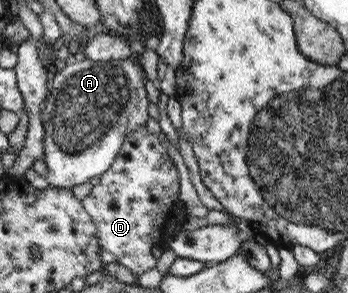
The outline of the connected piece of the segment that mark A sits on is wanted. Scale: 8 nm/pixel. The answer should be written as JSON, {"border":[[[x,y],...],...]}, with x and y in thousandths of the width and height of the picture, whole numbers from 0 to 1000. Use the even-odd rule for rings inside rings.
{"border":[[[224,195],[155,225],[149,235],[147,304],[135,314],[124,372],[118,372],[121,546],[135,570],[126,611],[141,642],[193,648],[207,635],[250,621],[267,601],[296,594],[330,546],[359,454],[417,423],[425,403],[422,355],[428,345],[417,328],[411,273],[422,273],[422,263],[411,232],[388,218],[376,198],[296,212]]]}

